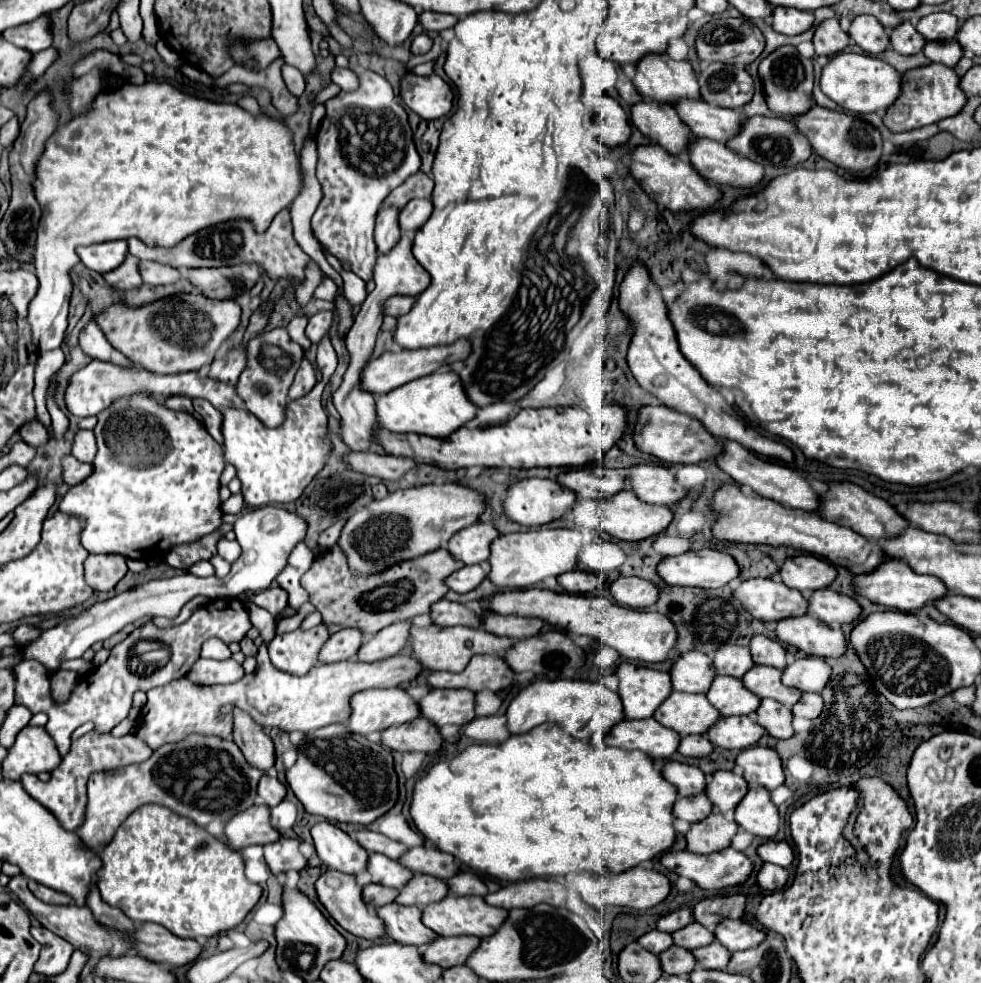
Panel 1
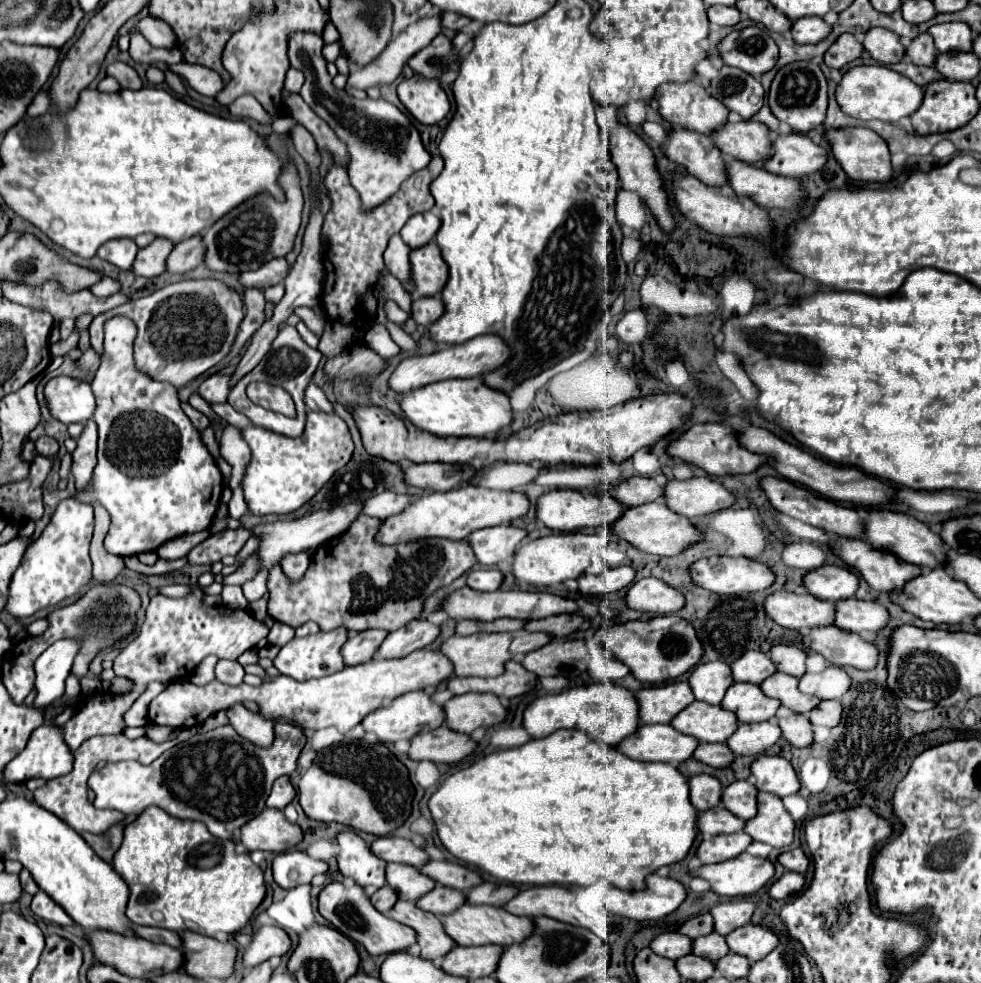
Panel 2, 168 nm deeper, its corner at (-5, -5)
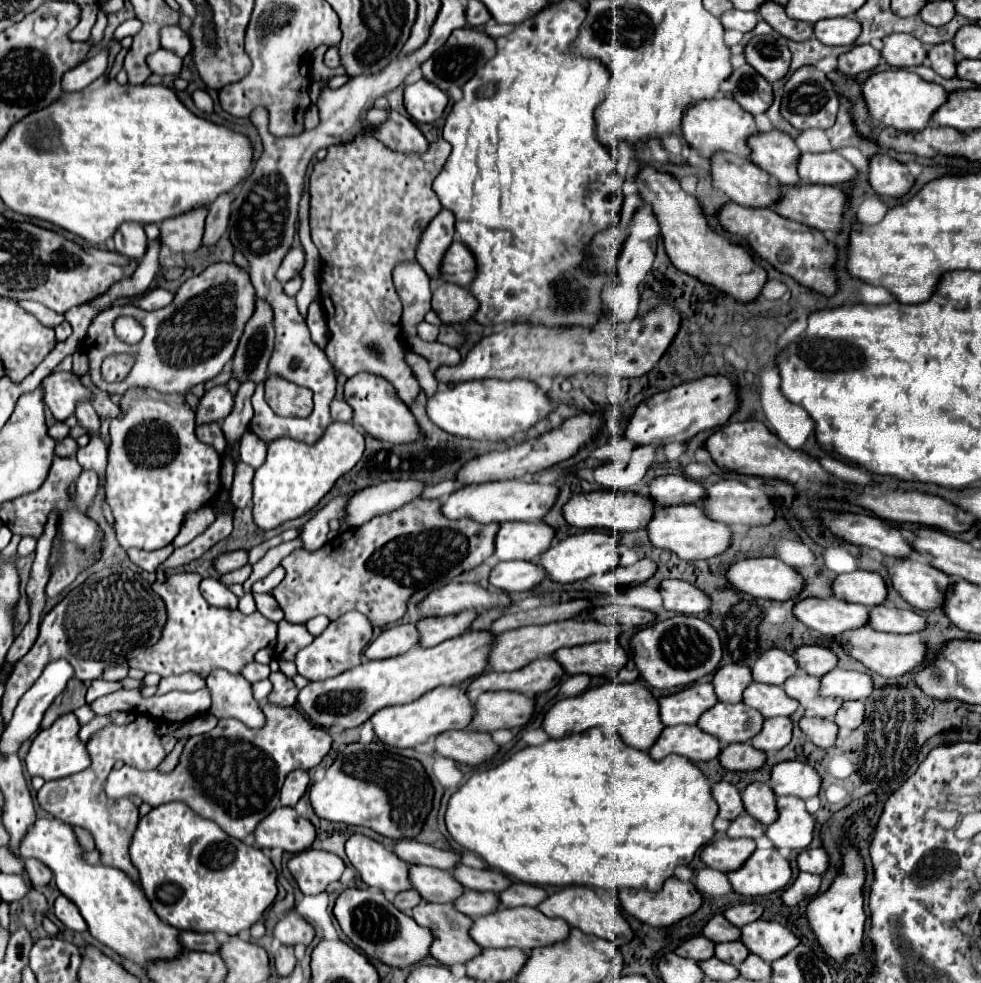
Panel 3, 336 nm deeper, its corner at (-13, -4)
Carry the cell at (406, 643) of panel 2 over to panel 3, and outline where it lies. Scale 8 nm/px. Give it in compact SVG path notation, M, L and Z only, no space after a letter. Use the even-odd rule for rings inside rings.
M464 610L464 612L452 614L452 616L420 620L418 622L420 646L436 646L444 640L464 634L476 616L478 616L478 610Z

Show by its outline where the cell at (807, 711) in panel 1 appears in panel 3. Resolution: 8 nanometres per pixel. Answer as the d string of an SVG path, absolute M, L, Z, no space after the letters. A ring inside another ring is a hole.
M844 702L844 706L840 708L840 714L836 714L834 722L840 728L856 730L864 722L864 718L866 718L866 714L864 714L864 702Z

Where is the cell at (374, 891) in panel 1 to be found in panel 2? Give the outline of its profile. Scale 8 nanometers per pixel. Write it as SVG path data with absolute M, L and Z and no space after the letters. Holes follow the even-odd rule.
M384 885L384 887L380 887L374 895L370 895L370 903L380 911L380 913L386 913L388 909L392 909L394 907L394 903L396 903L396 891L392 891L392 887L388 887L388 885Z

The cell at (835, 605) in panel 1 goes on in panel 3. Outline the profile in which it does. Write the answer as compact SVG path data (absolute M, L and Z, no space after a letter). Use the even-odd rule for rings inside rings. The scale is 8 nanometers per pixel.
M874 606L870 610L872 622L870 628L878 632L894 632L894 634L914 634L922 632L928 626L928 620L914 610L898 610L890 606Z

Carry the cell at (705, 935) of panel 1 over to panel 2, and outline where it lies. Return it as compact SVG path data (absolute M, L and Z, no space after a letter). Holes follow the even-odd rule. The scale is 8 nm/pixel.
M710 933L710 935L704 935L704 937L692 941L692 953L698 957L704 957L704 959L710 959L710 961L720 959L728 951L730 949L728 949L724 937L716 935L716 933Z

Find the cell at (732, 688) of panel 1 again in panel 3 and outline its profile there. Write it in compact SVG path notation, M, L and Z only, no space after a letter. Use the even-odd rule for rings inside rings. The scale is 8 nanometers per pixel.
M752 682L744 690L744 704L760 710L764 718L774 718L774 716L790 716L800 704L790 698L782 686L770 686L770 684L758 684Z

